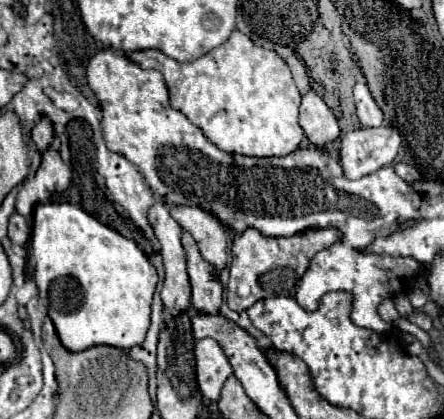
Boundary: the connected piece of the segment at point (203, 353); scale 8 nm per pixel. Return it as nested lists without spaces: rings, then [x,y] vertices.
[[[201,339],[195,343],[195,361],[201,395],[211,403],[217,403],[223,383],[229,375],[233,375],[227,355],[215,339]]]

